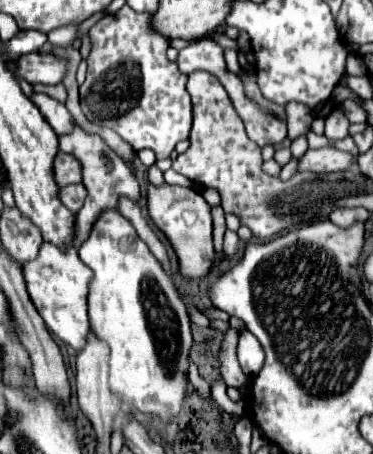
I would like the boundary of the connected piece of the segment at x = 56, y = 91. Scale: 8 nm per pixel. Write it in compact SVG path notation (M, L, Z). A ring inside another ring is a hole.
M37 84L37 86L33 86L33 90L35 90L35 92L45 92L45 94L57 98L59 102L65 102L65 96L67 96L63 84L61 84L61 86L43 86L43 84Z

